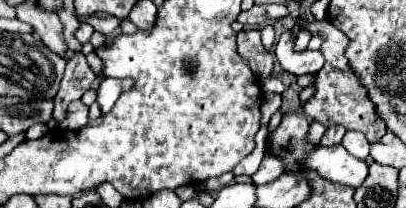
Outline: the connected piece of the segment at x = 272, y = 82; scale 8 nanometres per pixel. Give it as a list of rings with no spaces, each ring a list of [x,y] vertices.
[[[273,76],[260,78],[259,82],[263,93],[283,94],[287,89],[280,79]]]

